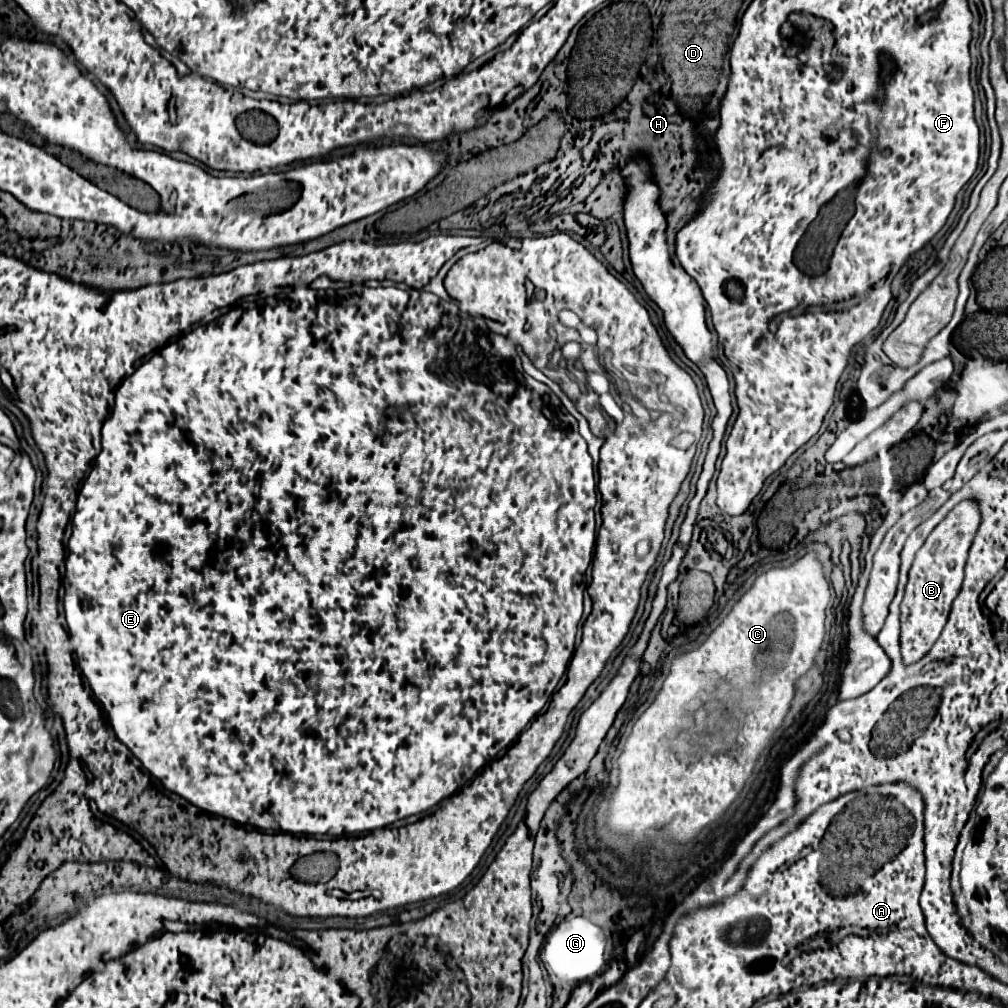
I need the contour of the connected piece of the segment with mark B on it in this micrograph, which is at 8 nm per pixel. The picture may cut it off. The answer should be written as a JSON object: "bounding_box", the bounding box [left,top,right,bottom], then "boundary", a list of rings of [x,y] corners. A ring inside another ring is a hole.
{"bounding_box":[900,501,980,665],"boundary":[[[962,501],[948,513],[944,521],[936,525],[936,529],[928,535],[926,543],[916,553],[916,559],[910,567],[906,595],[900,605],[900,651],[904,665],[920,661],[940,637],[948,621],[950,605],[960,591],[968,549],[974,541],[978,523],[980,523],[978,503]]]}

